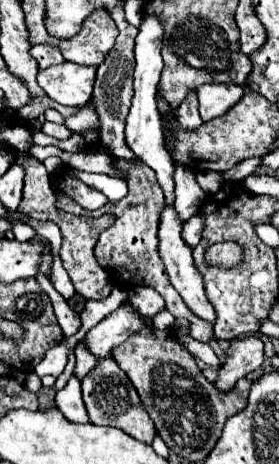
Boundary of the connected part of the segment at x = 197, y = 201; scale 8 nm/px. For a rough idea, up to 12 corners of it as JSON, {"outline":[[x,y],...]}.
{"outline":[[175,162],[175,206],[181,220],[201,208],[195,174]]}

